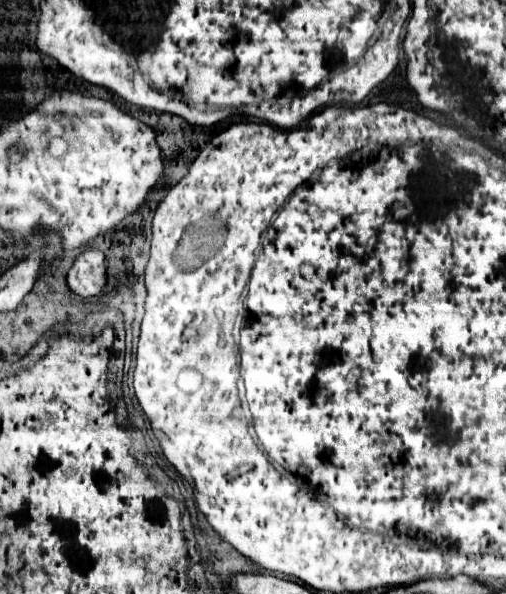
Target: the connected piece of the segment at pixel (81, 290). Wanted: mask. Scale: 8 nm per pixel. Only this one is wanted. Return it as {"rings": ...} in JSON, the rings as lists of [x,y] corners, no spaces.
{"rings":[[[93,247],[77,255],[67,273],[67,283],[71,291],[81,297],[99,295],[107,277],[103,261],[105,261],[105,255]]]}

